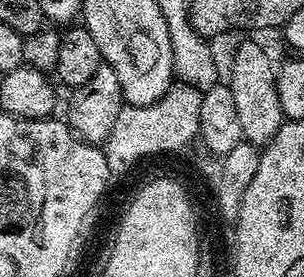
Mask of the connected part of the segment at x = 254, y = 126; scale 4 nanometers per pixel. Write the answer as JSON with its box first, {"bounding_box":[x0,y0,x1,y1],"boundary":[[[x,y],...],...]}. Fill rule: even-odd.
{"bounding_box":[228,41,284,147],"boundary":[[[246,41],[234,53],[228,84],[232,99],[236,102],[236,116],[240,119],[243,138],[251,145],[265,147],[284,120],[280,97],[277,95],[276,65],[270,62],[269,55],[256,42]]]}

